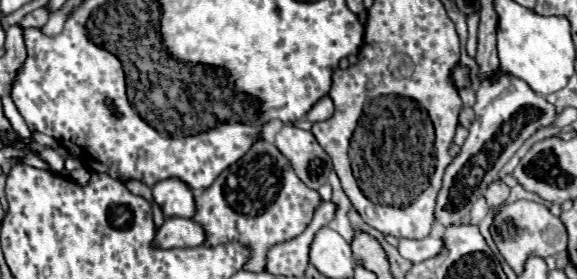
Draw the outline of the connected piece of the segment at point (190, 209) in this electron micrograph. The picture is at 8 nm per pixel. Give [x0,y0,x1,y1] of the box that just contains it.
[152,179,196,217]

